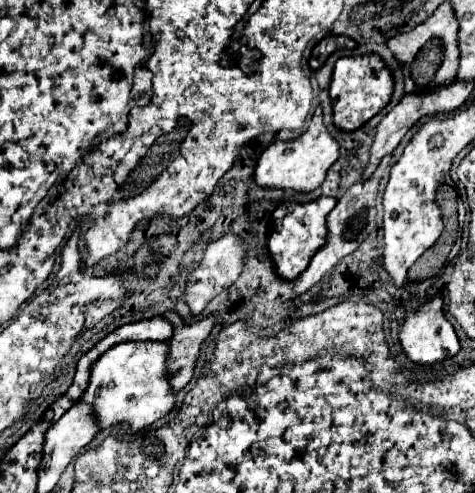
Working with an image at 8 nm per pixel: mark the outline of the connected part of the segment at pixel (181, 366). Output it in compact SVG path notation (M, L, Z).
M165 312L163 318L173 326L173 336L167 340L167 376L171 382L171 390L179 392L191 380L199 356L199 346L209 336L215 320L209 316L187 326L175 312Z

